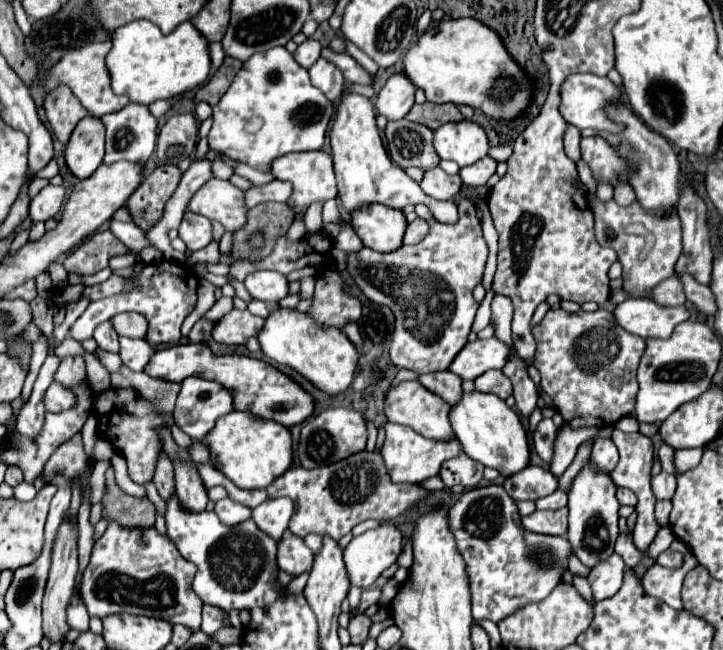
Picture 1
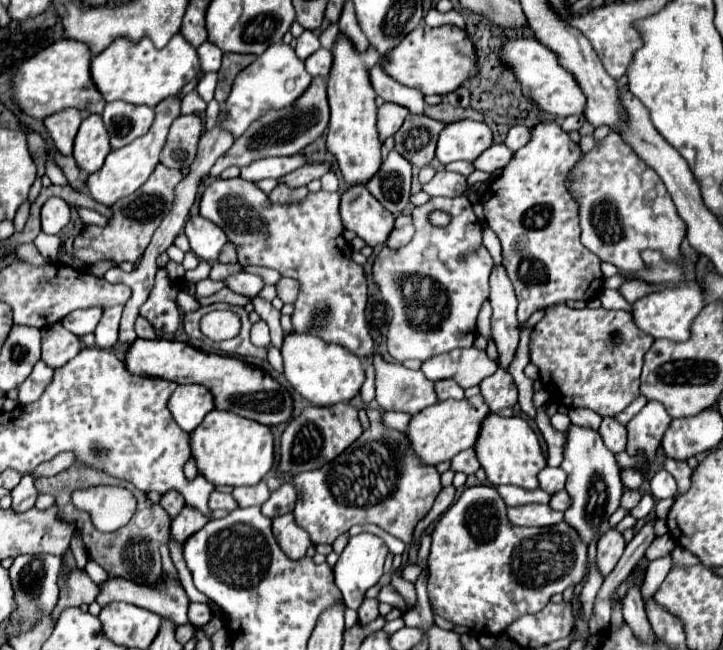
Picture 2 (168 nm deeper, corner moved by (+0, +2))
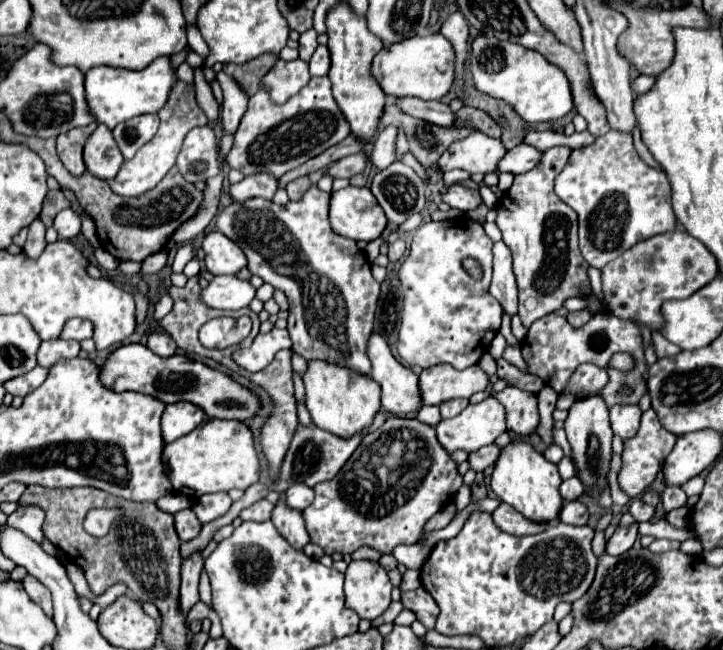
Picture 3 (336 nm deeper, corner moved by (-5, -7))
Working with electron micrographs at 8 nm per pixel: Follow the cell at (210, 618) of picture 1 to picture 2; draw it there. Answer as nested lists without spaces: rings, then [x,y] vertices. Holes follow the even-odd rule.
[[[191,603],[189,605],[189,615],[191,615],[191,621],[195,621],[195,625],[205,625],[213,617],[209,605],[203,605],[203,603]]]

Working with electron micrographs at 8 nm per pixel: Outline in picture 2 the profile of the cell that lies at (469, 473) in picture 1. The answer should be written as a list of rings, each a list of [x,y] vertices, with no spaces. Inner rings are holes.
[[[465,449],[465,451],[459,453],[455,459],[451,459],[451,471],[453,471],[453,473],[473,475],[479,467],[481,467],[481,465],[479,465],[473,449]]]

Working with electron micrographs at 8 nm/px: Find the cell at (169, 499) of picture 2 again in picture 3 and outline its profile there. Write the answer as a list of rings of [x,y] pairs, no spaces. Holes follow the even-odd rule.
[[[190,508],[180,510],[178,514],[174,514],[174,518],[176,518],[176,532],[178,532],[180,540],[186,542],[186,540],[192,540],[192,538],[196,538],[200,534],[202,524],[196,518],[196,514],[192,514]]]

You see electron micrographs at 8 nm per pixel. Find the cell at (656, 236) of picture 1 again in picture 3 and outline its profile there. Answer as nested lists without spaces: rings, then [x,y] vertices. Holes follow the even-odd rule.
[[[610,130],[608,134],[596,138],[590,146],[572,150],[566,166],[556,176],[556,194],[572,210],[576,210],[580,224],[578,228],[580,250],[584,260],[594,268],[606,266],[610,260],[618,258],[628,246],[634,246],[644,238],[652,238],[656,234],[664,234],[676,228],[676,218],[672,214],[672,204],[670,204],[668,178],[664,178],[664,172],[640,160],[632,144],[632,134],[626,132]]]

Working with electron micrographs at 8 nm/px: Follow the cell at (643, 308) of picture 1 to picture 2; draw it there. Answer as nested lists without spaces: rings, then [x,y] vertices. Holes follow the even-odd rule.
[[[691,283],[689,287],[677,287],[677,289],[665,289],[661,293],[651,293],[641,297],[633,303],[633,321],[635,325],[655,337],[655,339],[671,339],[671,341],[685,341],[689,335],[691,321],[697,317],[697,313],[703,309],[703,291],[699,289],[699,283]]]

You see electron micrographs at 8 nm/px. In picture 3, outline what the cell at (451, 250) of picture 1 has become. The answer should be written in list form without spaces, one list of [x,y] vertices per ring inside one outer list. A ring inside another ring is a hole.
[[[466,216],[426,222],[416,230],[410,256],[398,270],[404,290],[398,354],[408,366],[418,364],[422,368],[432,368],[450,364],[464,370],[478,364],[488,352],[502,318],[500,302],[488,292],[492,280],[492,244],[494,242],[486,236],[482,224]],[[464,258],[474,258],[480,264],[480,280],[464,270]]]

